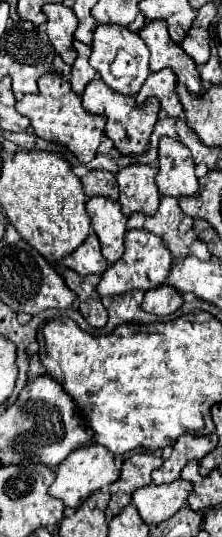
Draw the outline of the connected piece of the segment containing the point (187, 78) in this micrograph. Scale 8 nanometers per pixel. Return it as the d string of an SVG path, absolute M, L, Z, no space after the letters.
M153 20L145 28L139 30L139 36L151 50L151 72L159 72L163 68L171 68L177 74L177 80L187 86L193 94L201 92L201 76L197 64L183 52L183 48L169 38L167 22Z

